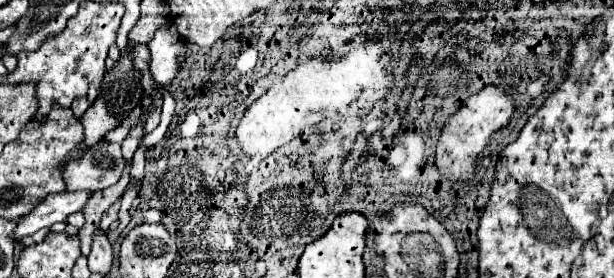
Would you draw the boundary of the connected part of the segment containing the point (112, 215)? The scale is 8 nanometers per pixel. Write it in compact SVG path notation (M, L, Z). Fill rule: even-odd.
M119 198L116 202L114 202L103 214L100 222L100 227L101 230L105 233L105 235L108 234L111 223L118 219L120 206L121 206L121 198Z

